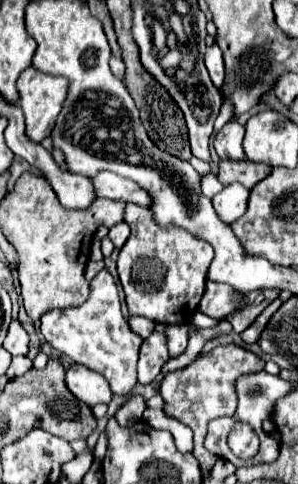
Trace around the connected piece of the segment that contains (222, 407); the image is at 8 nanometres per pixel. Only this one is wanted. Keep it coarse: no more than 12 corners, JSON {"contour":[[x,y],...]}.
{"contour":[[215,346],[163,378],[163,412],[193,430],[193,456],[209,420],[235,414],[235,380],[265,360]]}

